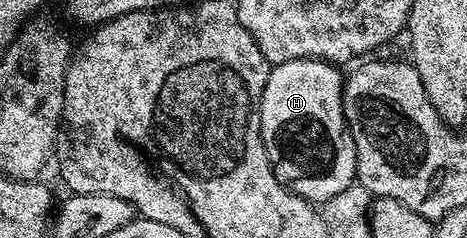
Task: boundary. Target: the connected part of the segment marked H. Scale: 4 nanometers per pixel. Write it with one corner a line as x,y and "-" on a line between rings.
299,58
289,62
275,63
269,69
266,88
262,92
260,101
260,139
264,141
264,147
268,150
268,158
272,162
274,176
287,184
295,194
313,204
323,204
330,200
330,196
338,196
338,192
342,192
342,188
353,185
356,178
356,149
344,119
344,78
336,70
339,69
333,63
324,62
321,58

